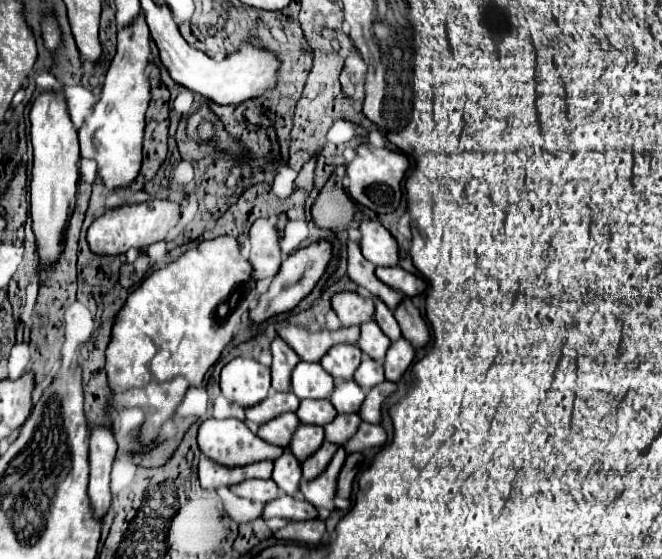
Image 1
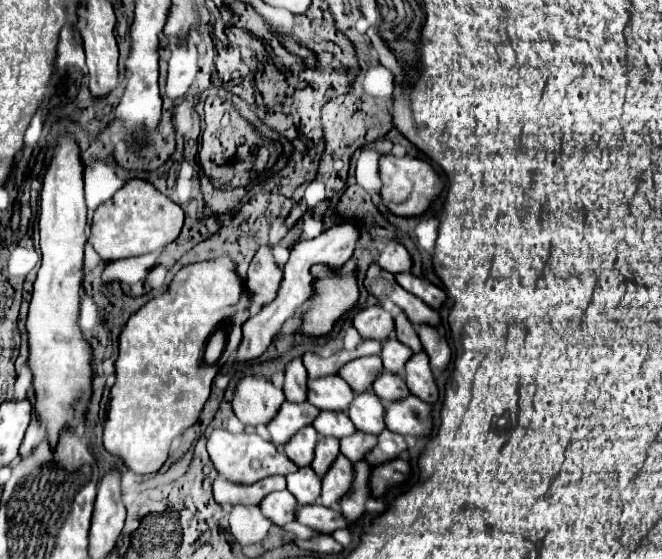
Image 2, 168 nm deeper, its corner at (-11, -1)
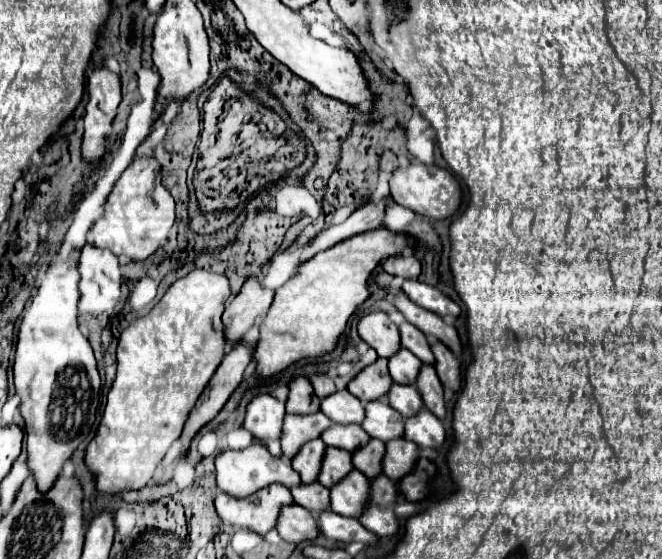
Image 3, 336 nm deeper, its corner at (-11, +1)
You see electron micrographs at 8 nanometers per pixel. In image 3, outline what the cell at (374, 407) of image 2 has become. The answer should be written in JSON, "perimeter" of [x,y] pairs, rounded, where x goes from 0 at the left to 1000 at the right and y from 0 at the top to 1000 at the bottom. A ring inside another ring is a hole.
{"perimeter":[[[562,717],[553,725],[553,750],[547,767],[562,782],[586,792],[610,782],[610,746],[580,717]]]}

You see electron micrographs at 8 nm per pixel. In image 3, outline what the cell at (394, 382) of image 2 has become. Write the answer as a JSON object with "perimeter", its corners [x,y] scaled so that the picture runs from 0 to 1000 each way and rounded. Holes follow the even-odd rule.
{"perimeter":[[[592,689],[586,699],[586,721],[610,746],[622,746],[631,732],[637,732],[637,714],[625,689]]]}

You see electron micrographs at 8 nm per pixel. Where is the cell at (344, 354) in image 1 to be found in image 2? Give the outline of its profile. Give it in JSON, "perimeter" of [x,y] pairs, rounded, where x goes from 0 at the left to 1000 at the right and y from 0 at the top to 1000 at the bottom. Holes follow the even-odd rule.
{"perimeter":[[[571,635],[532,642],[523,653],[517,653],[511,664],[511,671],[532,692],[535,703],[547,703],[547,699],[559,696],[562,682],[574,667],[577,667],[577,646]]]}

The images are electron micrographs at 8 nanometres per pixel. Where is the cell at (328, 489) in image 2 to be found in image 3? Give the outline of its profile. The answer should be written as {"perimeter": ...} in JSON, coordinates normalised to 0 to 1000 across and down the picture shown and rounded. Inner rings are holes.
{"perimeter":[[[535,839],[523,857],[498,875],[498,886],[498,911],[505,918],[544,928],[544,914],[550,914],[550,900],[556,900],[556,857]]]}

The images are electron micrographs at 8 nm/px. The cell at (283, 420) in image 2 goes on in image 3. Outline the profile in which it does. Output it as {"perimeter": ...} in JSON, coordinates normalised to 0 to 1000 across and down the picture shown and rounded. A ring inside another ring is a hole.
{"perimeter":[[[486,735],[474,742],[432,742],[423,785],[429,818],[441,825],[459,792],[480,785],[498,760],[502,753]]]}

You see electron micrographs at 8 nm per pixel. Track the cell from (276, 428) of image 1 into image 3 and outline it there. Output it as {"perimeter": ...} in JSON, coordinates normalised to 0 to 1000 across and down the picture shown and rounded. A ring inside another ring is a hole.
{"perimeter":[[[474,785],[462,792],[453,803],[453,810],[444,818],[441,835],[450,843],[456,864],[474,864],[480,857],[483,821],[489,821],[489,807],[492,807],[492,796],[486,792],[486,785]]]}

